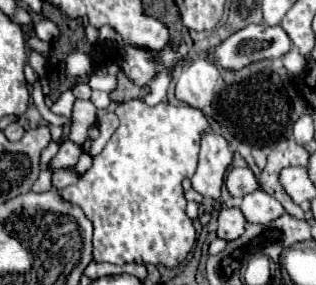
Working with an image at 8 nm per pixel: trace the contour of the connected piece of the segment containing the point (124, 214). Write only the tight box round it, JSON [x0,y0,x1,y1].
[61,99,211,269]

